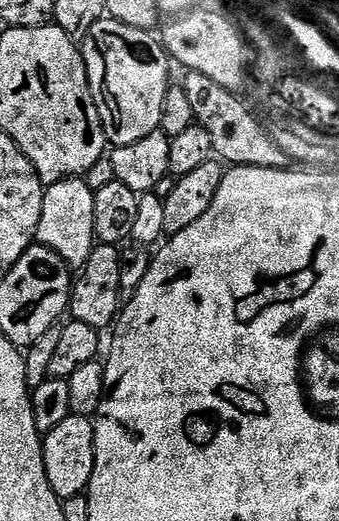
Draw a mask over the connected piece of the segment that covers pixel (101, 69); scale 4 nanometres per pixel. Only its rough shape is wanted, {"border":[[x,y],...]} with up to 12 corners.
{"border":[[107,16],[80,49],[111,147],[159,133],[172,62]]}

